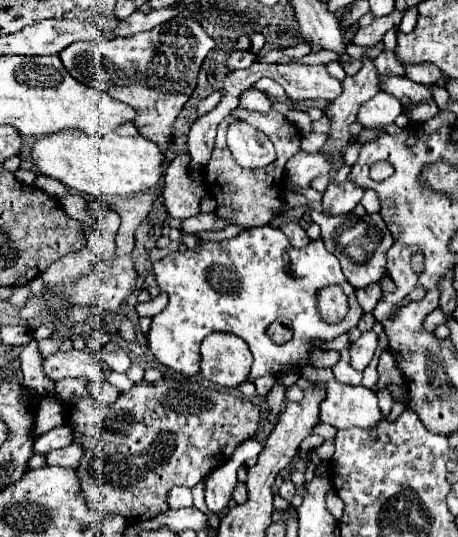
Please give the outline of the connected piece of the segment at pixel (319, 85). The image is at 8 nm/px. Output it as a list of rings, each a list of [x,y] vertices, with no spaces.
[[[254,63],[252,65],[254,77],[270,77],[278,81],[286,97],[290,99],[324,99],[332,101],[340,95],[342,85],[338,79],[328,75],[326,65],[302,65],[302,63],[292,63],[292,65],[264,65],[264,63]]]

